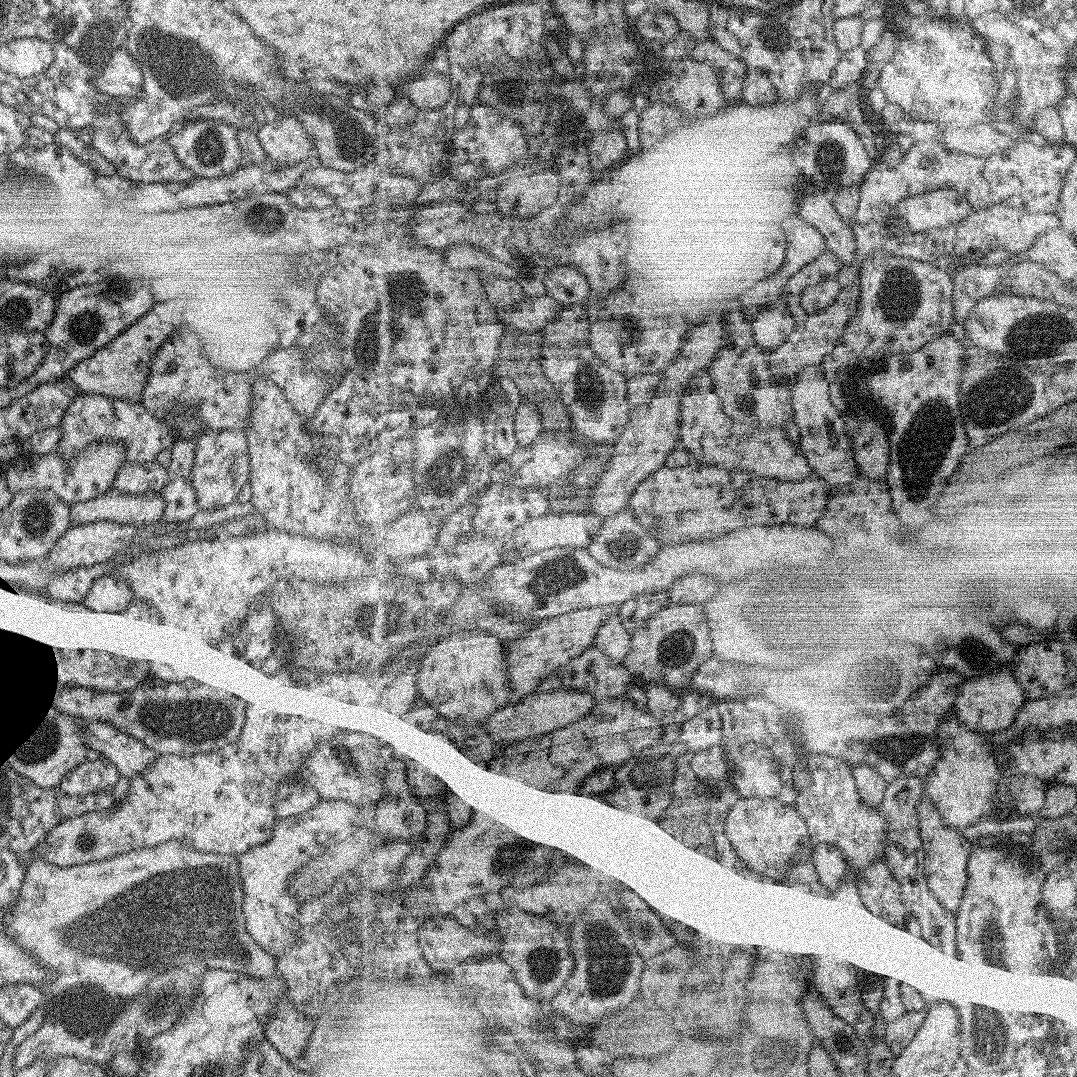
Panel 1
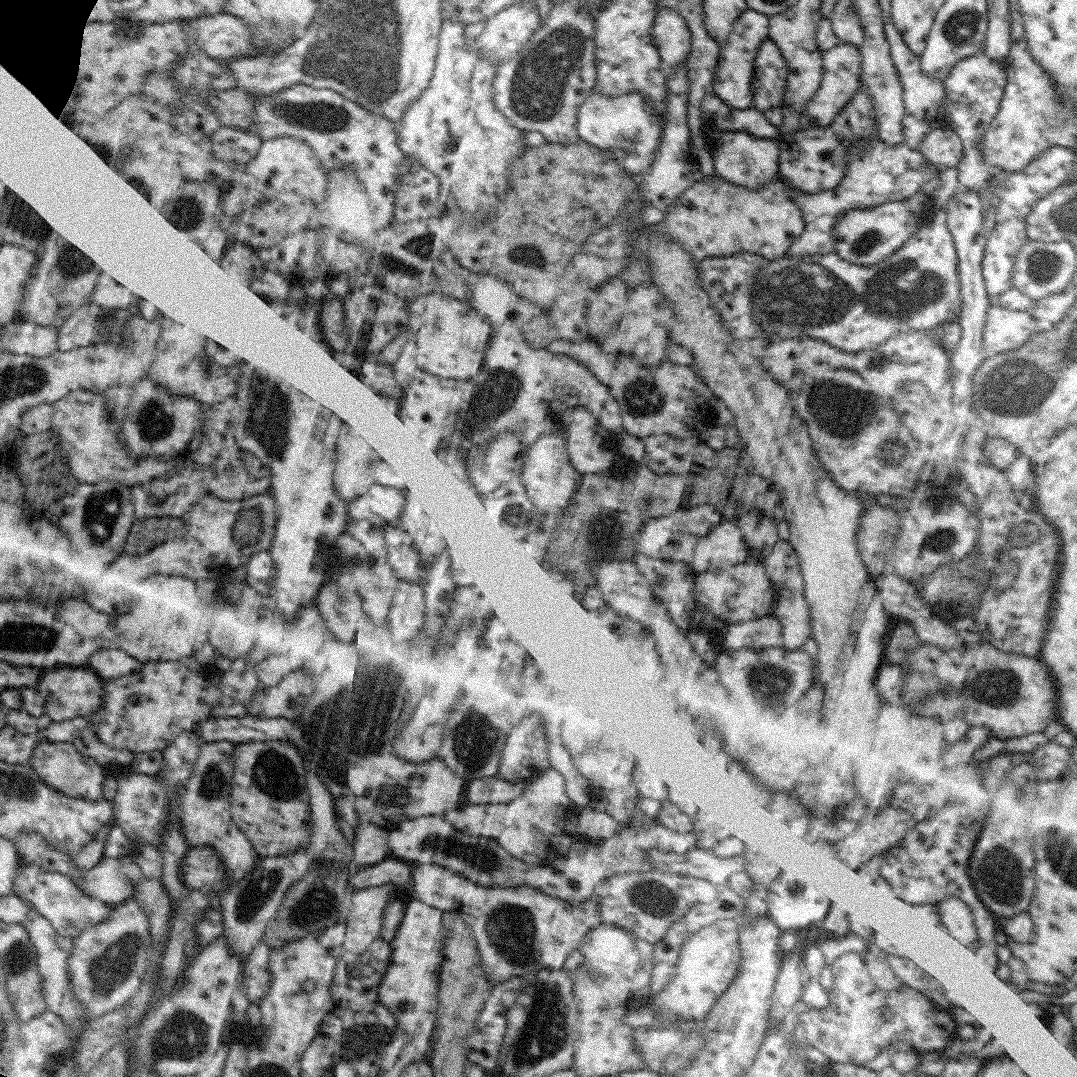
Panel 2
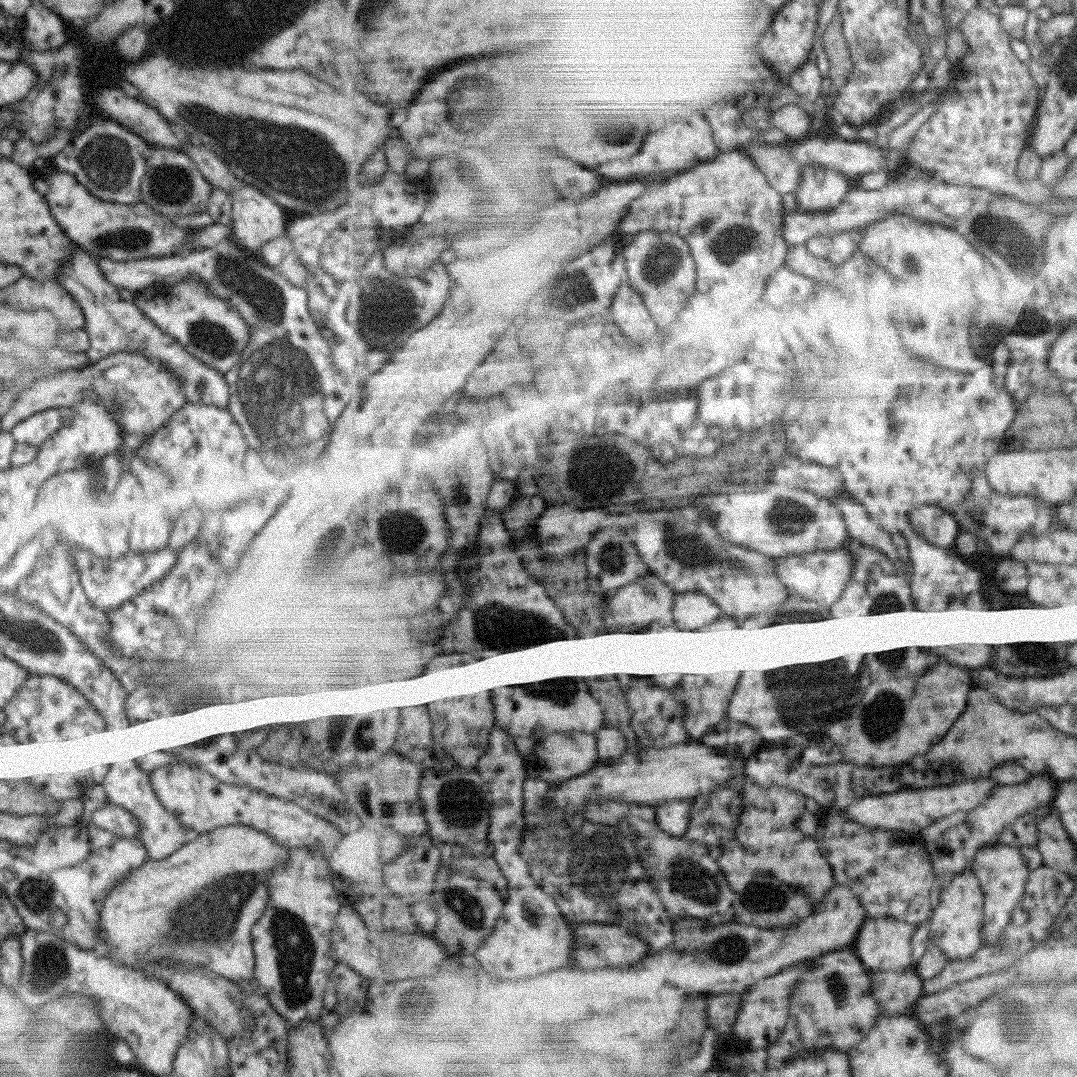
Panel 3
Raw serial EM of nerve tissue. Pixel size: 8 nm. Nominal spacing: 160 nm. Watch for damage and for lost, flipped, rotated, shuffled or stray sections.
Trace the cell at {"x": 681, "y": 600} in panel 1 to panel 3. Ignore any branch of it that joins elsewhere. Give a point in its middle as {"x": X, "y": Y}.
{"x": 692, "y": 611}

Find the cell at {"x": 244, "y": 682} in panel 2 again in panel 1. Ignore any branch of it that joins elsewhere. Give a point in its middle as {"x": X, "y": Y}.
{"x": 740, "y": 724}

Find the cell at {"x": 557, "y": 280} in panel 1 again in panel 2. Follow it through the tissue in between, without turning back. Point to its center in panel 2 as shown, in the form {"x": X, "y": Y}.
{"x": 788, "y": 608}

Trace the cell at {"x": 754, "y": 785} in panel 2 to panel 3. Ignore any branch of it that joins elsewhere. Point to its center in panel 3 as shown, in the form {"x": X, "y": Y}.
{"x": 787, "y": 285}

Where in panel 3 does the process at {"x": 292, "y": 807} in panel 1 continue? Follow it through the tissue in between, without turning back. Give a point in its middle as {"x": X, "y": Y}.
{"x": 194, "y": 701}

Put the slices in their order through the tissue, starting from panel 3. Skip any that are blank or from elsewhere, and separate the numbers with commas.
3, 2, 1

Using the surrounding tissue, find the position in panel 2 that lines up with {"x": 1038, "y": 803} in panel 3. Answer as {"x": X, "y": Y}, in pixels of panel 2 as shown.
{"x": 136, "y": 883}

